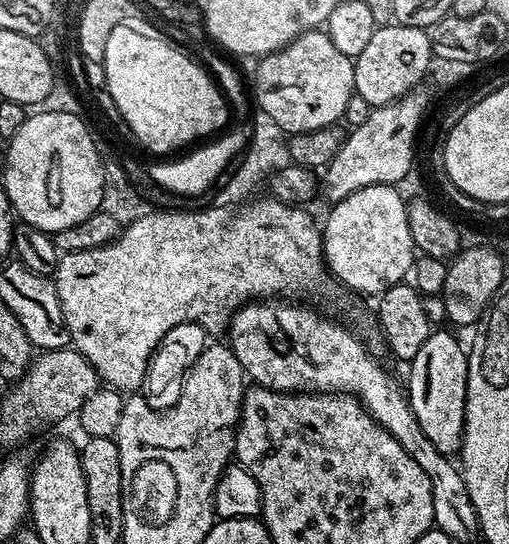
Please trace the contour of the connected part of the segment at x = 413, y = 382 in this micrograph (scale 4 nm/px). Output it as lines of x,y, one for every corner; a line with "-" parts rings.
432,331
424,347
408,362
410,387
408,398
420,430
442,453
454,455
461,450
464,431
464,407
468,387
468,353
450,333

